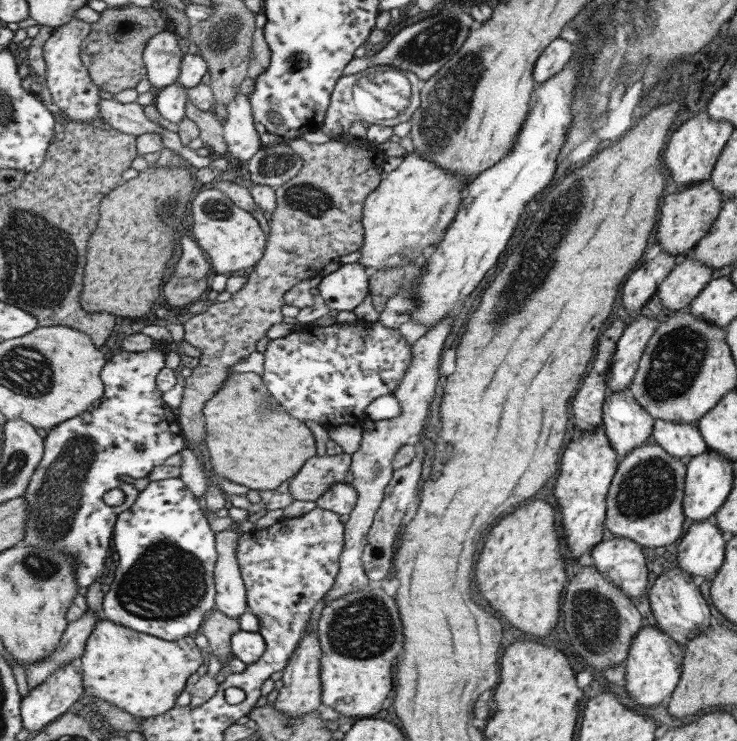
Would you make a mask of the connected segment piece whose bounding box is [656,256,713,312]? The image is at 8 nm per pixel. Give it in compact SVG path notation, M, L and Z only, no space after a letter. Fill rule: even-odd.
M691 256L675 266L657 286L656 296L661 306L672 312L681 311L712 280L712 272L713 269L701 265Z

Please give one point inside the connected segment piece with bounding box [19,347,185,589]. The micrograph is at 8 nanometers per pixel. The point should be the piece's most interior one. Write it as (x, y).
(83, 456)

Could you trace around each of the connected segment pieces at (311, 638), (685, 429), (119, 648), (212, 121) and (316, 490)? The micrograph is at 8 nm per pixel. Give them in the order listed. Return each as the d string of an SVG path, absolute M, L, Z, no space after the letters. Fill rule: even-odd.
M306 624L302 637L299 639L295 650L293 650L287 664L282 668L282 686L273 701L271 708L280 713L285 713L291 720L299 716L307 716L308 712L316 710L320 704L320 658L321 651L316 632Z
M654 420L649 439L659 445L669 456L685 464L692 456L706 451L706 444L695 424L675 424Z
M101 618L97 621L89 633L84 644L81 660L82 694L86 701L92 698L101 700L120 707L125 712L139 718L151 718L164 715L175 706L175 698L186 688L185 681L201 666L203 658L199 648L193 643L189 635L177 640L163 640L142 632L137 632Z
M188 99L184 107L185 116L189 117L198 128L198 137L209 148L211 155L226 156L227 145L224 141L223 127L219 127L219 119L212 112L201 112Z
M343 452L308 458L288 481L294 500L317 500L329 487L342 482L350 468L350 454Z

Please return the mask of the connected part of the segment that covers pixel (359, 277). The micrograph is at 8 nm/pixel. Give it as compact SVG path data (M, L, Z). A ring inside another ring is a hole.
M343 264L323 276L316 288L328 309L353 311L365 298L369 275L361 264Z

